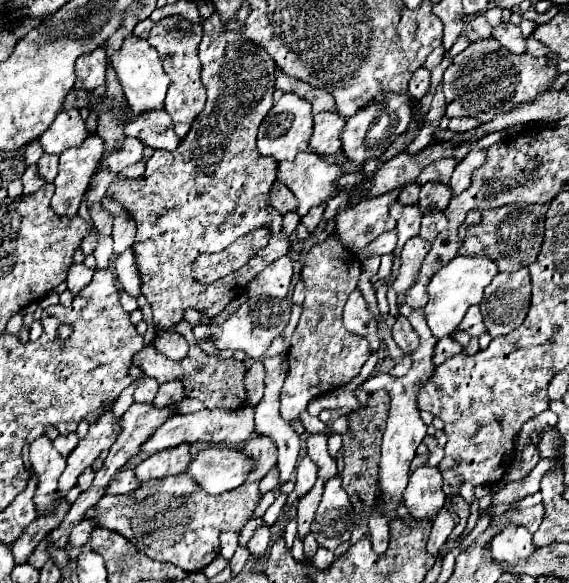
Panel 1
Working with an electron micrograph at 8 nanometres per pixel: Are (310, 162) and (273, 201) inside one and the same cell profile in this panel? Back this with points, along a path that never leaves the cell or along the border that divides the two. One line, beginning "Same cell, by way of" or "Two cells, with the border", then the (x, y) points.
Two cells, with the border (277, 180), (283, 181), (284, 185), (287, 185), (288, 189), (291, 189), (292, 193), (296, 196), (296, 199), (299, 203), (297, 212)

